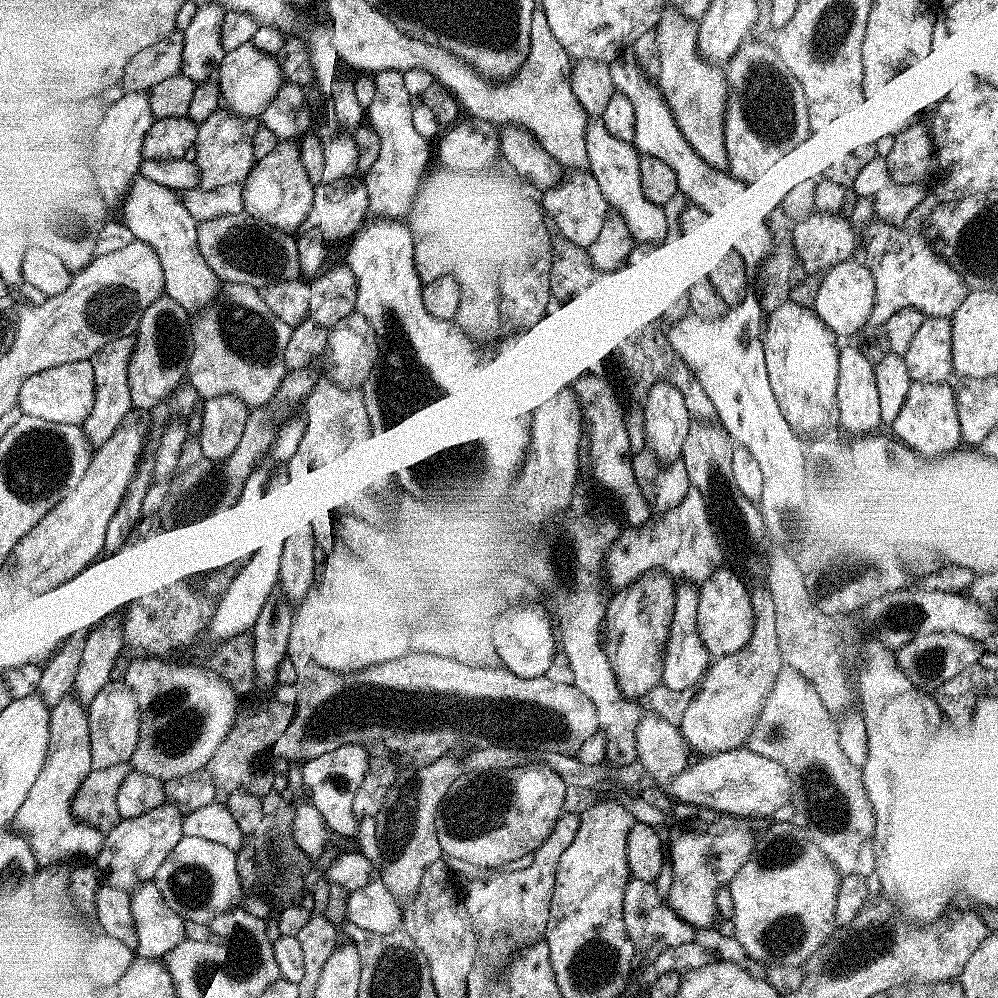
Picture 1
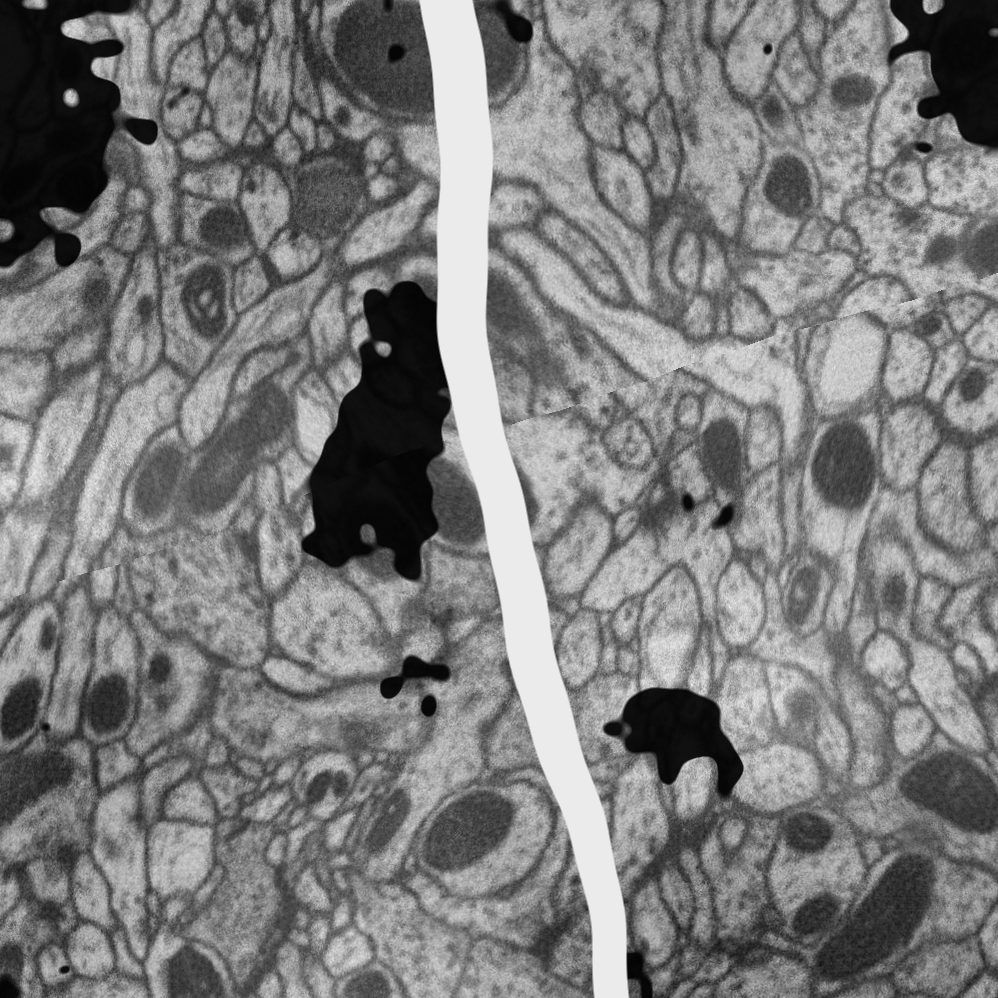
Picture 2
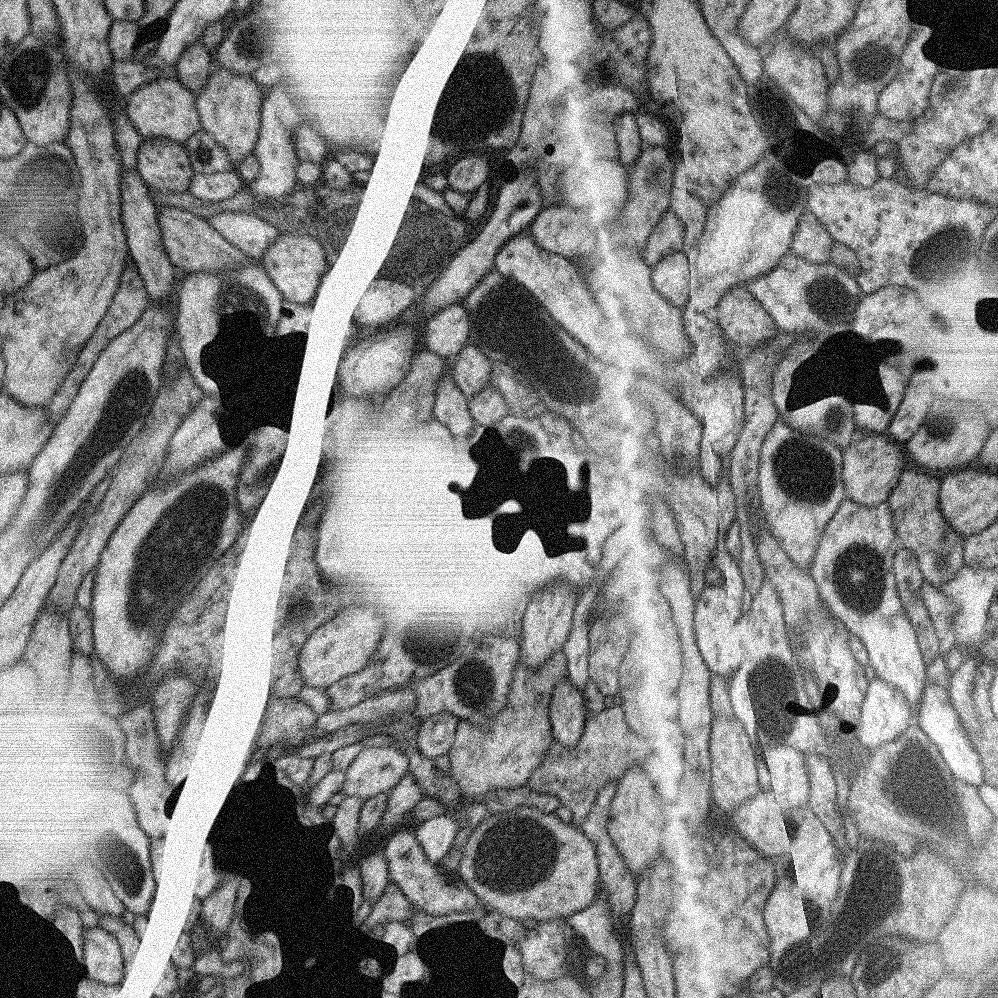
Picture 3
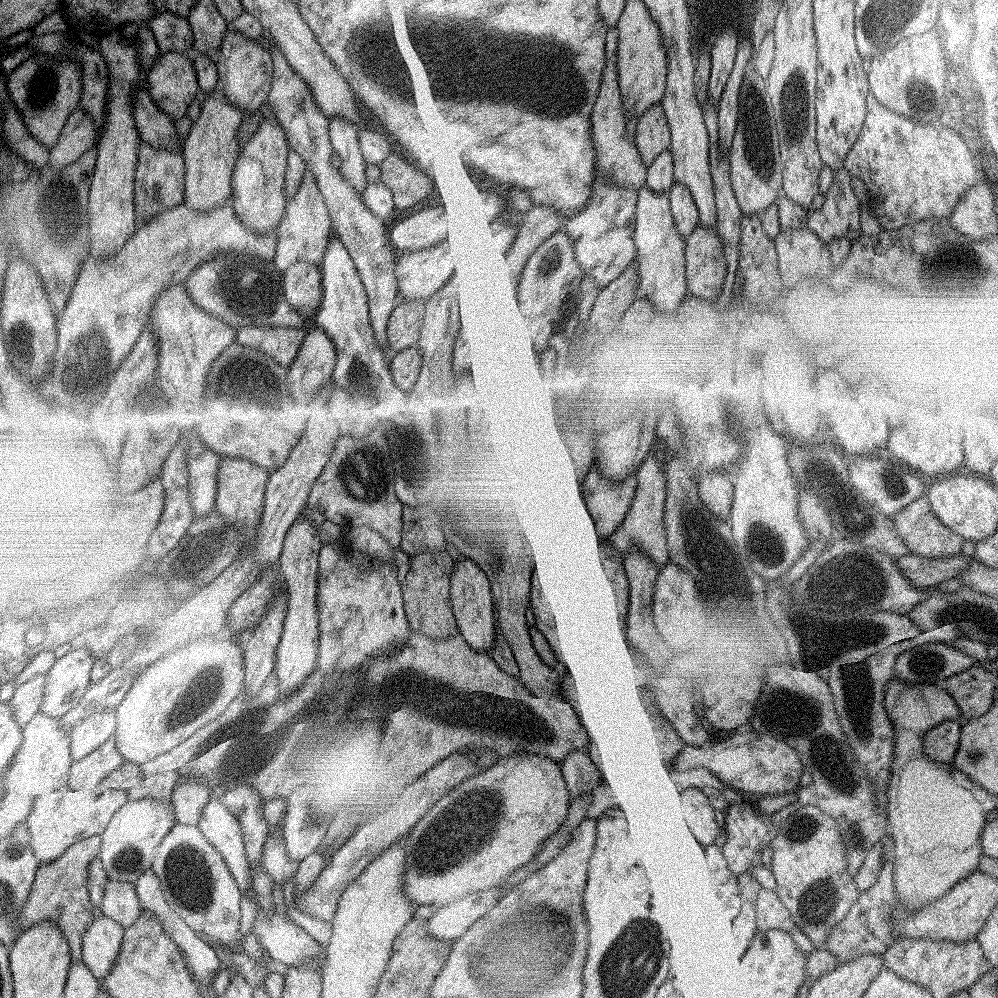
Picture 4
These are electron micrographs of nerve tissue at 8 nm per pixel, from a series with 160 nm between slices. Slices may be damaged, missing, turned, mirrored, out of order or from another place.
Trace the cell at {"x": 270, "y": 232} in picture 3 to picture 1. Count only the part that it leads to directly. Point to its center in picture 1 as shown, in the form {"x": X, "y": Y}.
{"x": 223, "y": 202}

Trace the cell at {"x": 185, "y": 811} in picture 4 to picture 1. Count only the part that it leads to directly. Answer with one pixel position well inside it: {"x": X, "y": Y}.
{"x": 195, "y": 790}

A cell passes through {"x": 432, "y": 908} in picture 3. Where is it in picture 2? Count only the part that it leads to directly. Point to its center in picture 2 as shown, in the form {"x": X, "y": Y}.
{"x": 519, "y": 921}

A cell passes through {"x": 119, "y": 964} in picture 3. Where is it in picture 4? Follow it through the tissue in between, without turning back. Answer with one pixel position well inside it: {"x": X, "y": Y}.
{"x": 104, "y": 943}

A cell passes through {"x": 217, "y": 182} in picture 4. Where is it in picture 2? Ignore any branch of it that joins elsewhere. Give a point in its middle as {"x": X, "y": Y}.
{"x": 231, "y": 94}

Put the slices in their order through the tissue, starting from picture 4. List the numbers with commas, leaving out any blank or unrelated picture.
4, 1, 2, 3

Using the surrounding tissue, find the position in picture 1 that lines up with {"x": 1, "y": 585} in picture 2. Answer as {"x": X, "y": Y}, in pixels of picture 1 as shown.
{"x": 26, "y": 593}

